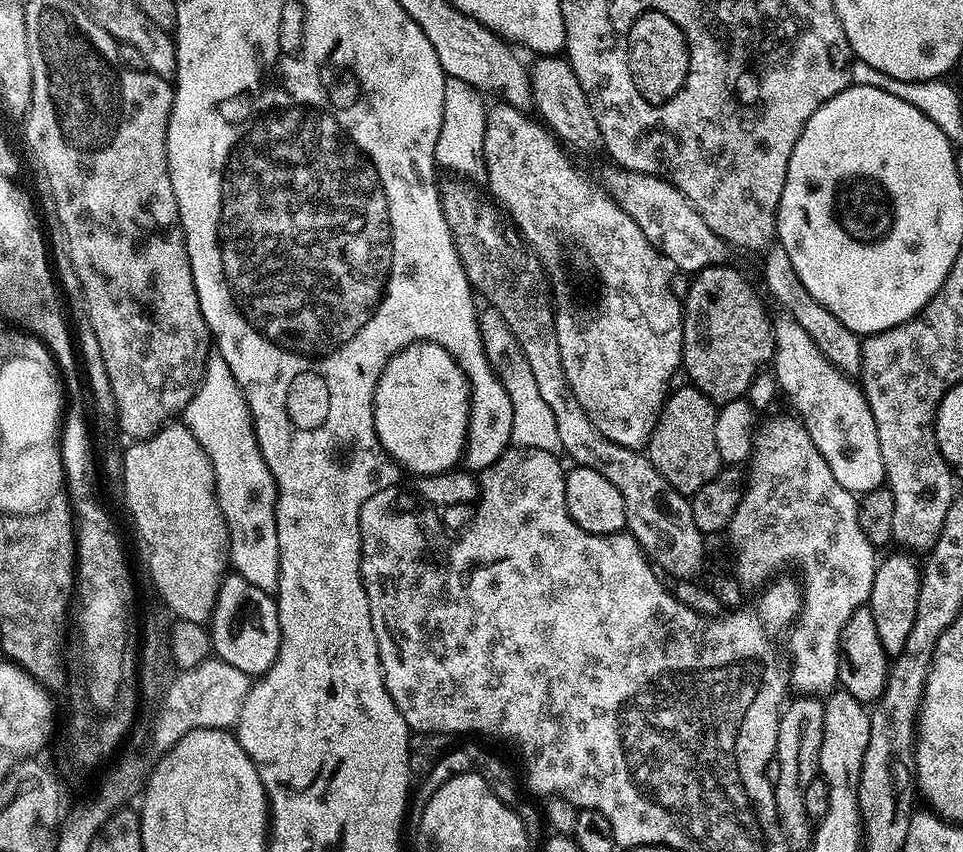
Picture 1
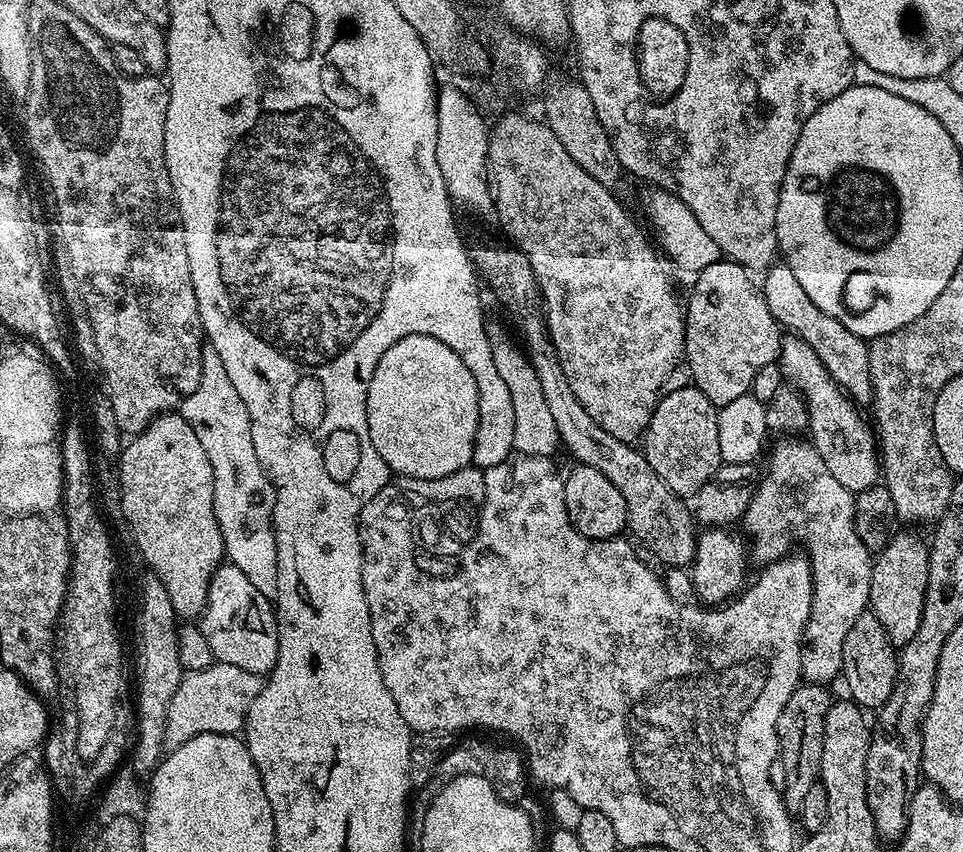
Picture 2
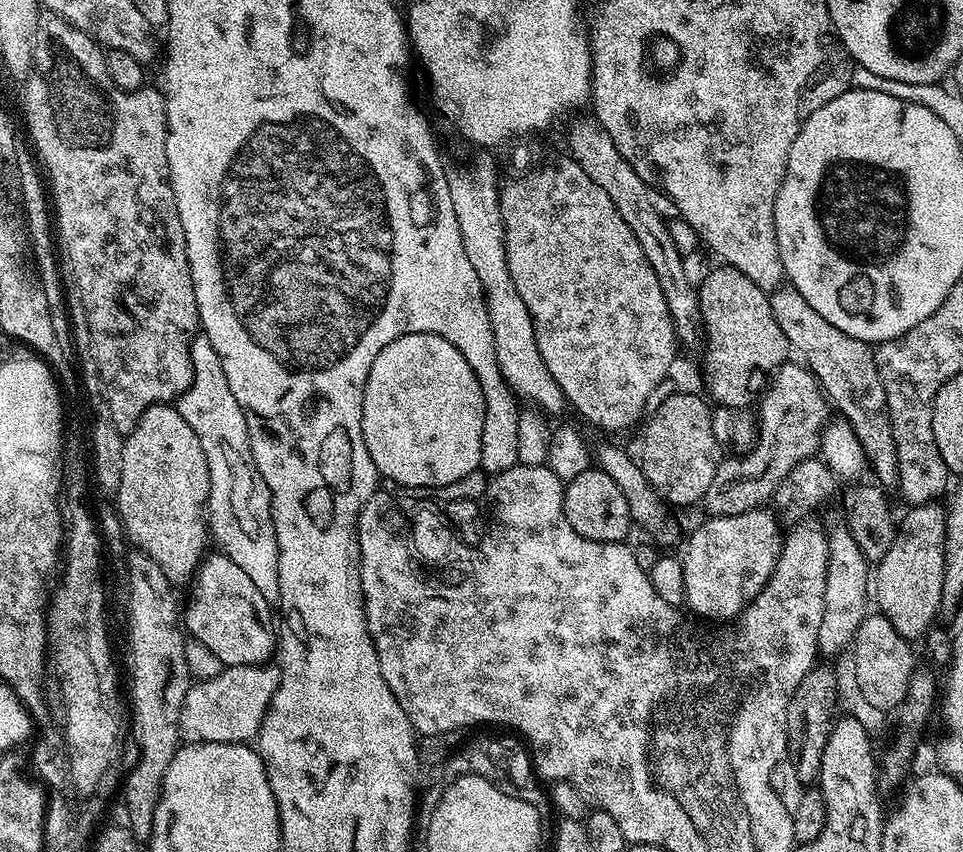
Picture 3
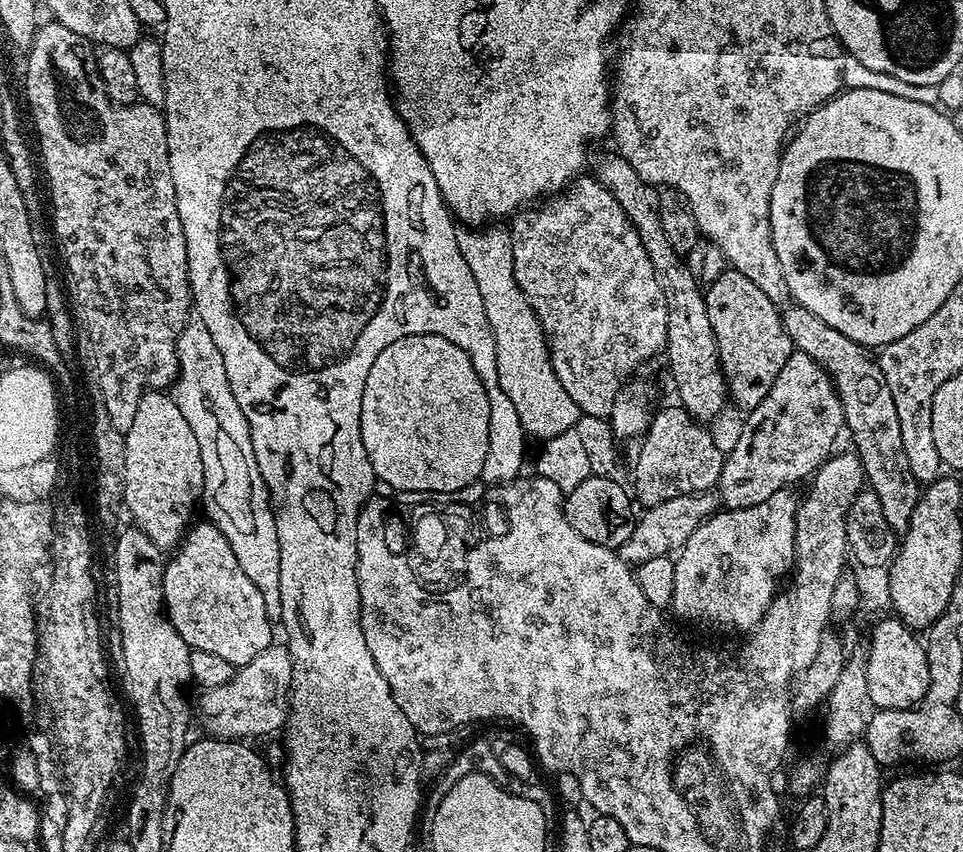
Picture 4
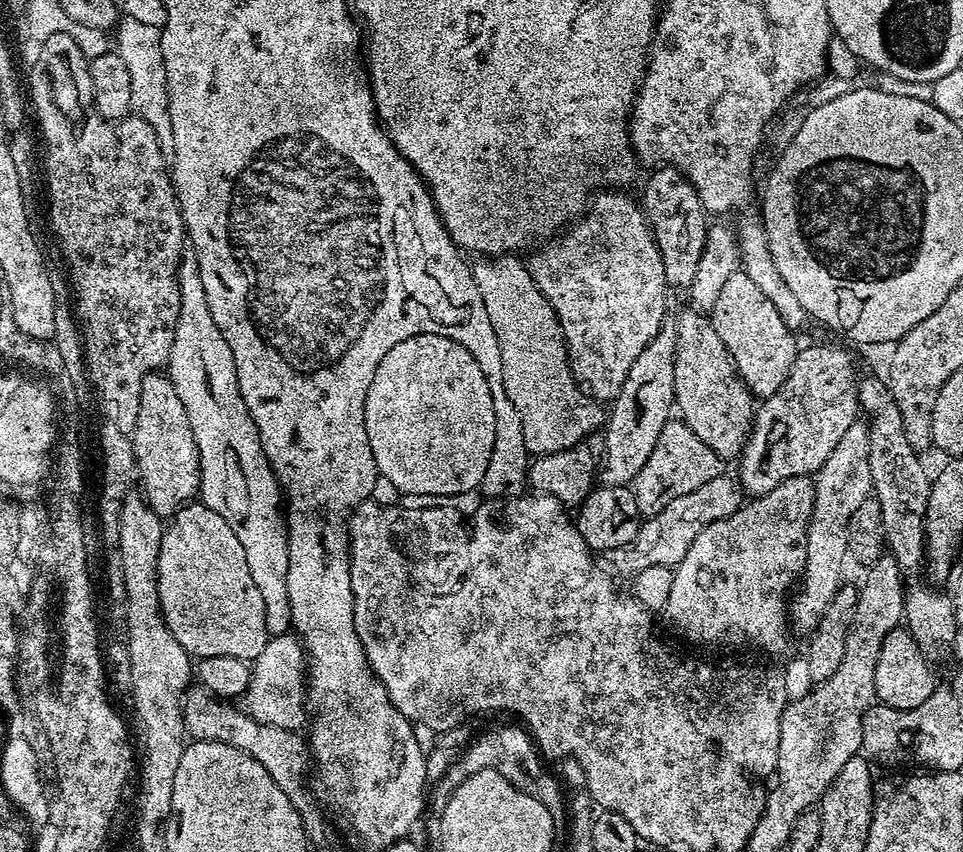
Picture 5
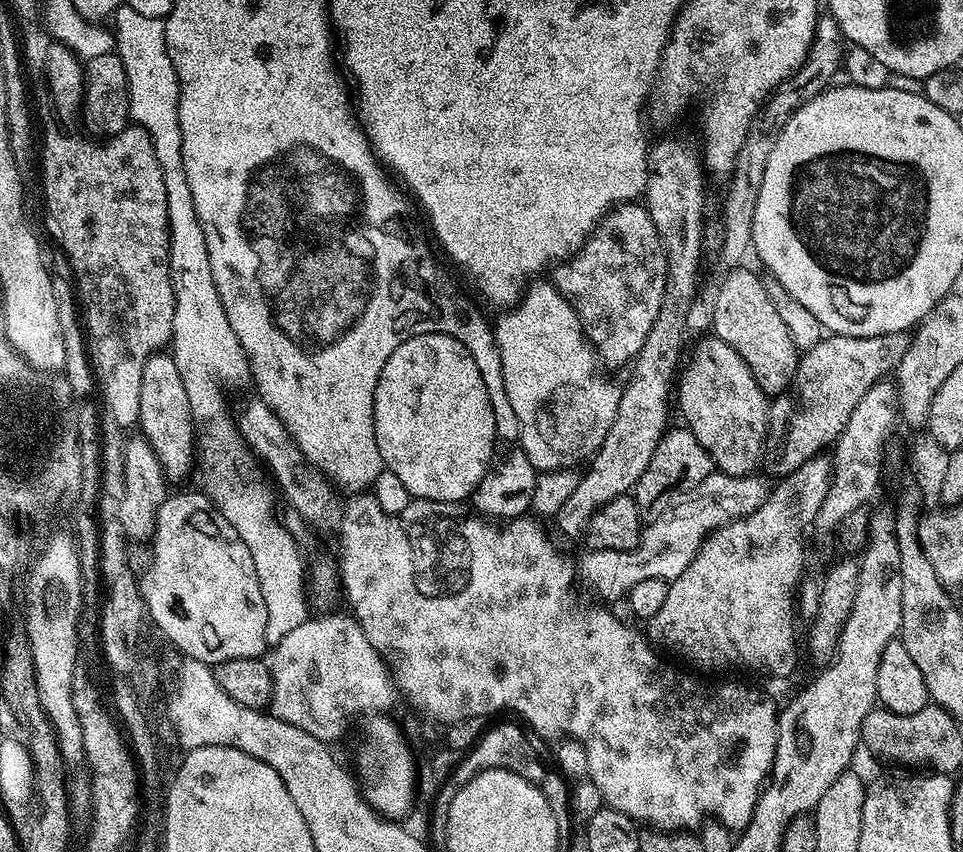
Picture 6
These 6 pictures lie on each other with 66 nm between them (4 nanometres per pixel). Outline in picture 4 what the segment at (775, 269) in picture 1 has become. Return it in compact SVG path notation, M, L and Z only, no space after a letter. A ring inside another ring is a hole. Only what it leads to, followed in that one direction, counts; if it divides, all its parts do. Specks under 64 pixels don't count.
M788 306L783 309L782 315L784 329L793 349L802 354L810 354L810 358L821 364L832 379L842 402L847 431L852 431L851 447L864 467L867 487L878 494L886 519L894 532L903 534L920 501L922 484L910 470L910 461L902 446L902 430L898 427L898 409L894 406L890 386L886 386L886 378L879 363L863 344L854 342L854 338L846 338L842 330L834 330L834 326L822 322L822 318L810 310Z

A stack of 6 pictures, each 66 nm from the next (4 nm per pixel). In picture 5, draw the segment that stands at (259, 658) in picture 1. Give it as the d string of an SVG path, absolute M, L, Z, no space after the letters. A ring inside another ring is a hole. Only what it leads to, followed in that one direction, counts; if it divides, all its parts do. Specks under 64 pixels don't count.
M203 502L185 504L167 521L158 554L158 598L170 634L182 642L193 658L226 654L229 658L255 662L270 639L266 630L266 606L262 606L262 594L258 594L258 586L254 586L254 578L250 578L242 542L238 542L226 518L214 514Z

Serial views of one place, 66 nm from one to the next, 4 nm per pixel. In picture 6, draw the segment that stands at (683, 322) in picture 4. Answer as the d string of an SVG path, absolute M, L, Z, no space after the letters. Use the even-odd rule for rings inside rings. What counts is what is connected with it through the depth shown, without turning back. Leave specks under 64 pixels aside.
M714 334L701 335L696 345L691 345L690 355L678 376L678 387L674 392L675 403L680 403L680 416L689 432L698 438L698 442L710 454L713 465L719 471L731 476L747 476L757 471L761 463L766 441L770 435L768 430L769 397L765 396L758 382L752 377L750 366L742 362L742 354L734 350L734 346L724 344Z

